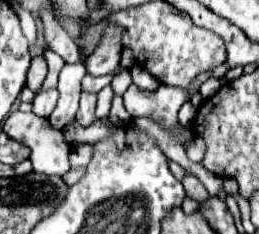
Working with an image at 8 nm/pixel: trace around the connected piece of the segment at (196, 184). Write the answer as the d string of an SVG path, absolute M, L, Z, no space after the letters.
M186 172L184 180L182 180L182 186L188 190L186 192L188 198L194 198L194 200L206 200L208 198L208 192L204 190L204 184L196 176L192 176L190 172Z

